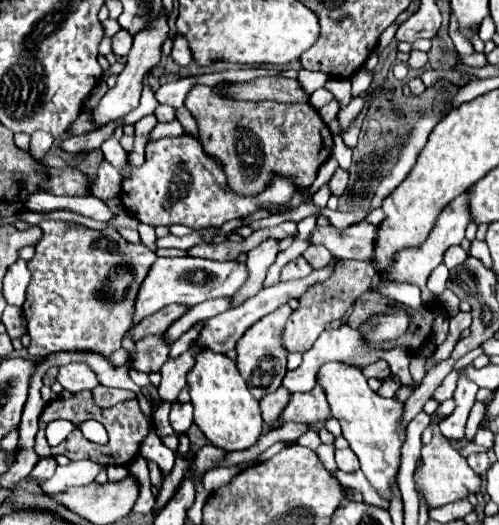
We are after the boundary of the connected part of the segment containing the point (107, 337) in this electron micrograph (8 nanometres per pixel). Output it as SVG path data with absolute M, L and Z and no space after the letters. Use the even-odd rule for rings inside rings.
M55 220L43 222L43 238L35 250L35 256L29 260L31 282L23 304L23 314L29 328L27 332L31 336L31 344L27 348L29 354L43 358L57 350L93 350L105 356L119 350L123 334L133 324L133 300L137 300L137 290L141 288L149 266L153 266L157 258L155 252L143 244L125 242L113 228L91 230Z

